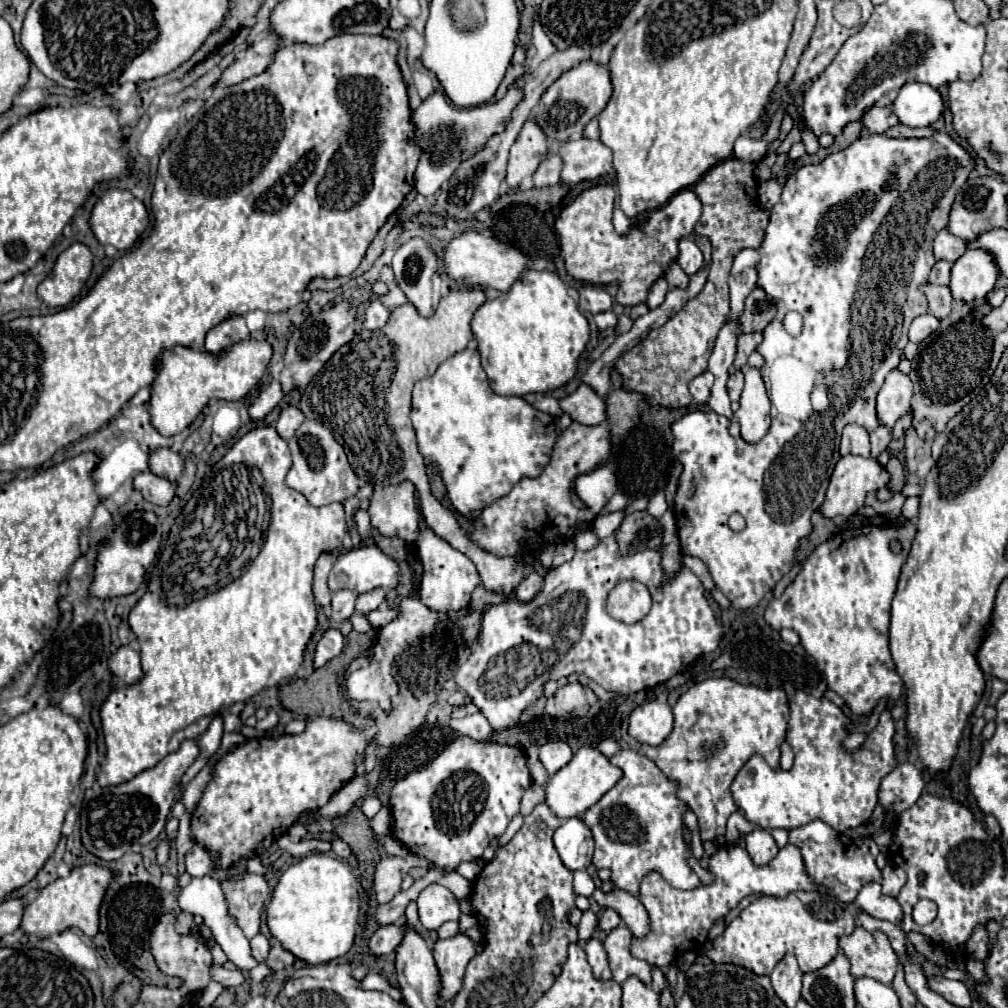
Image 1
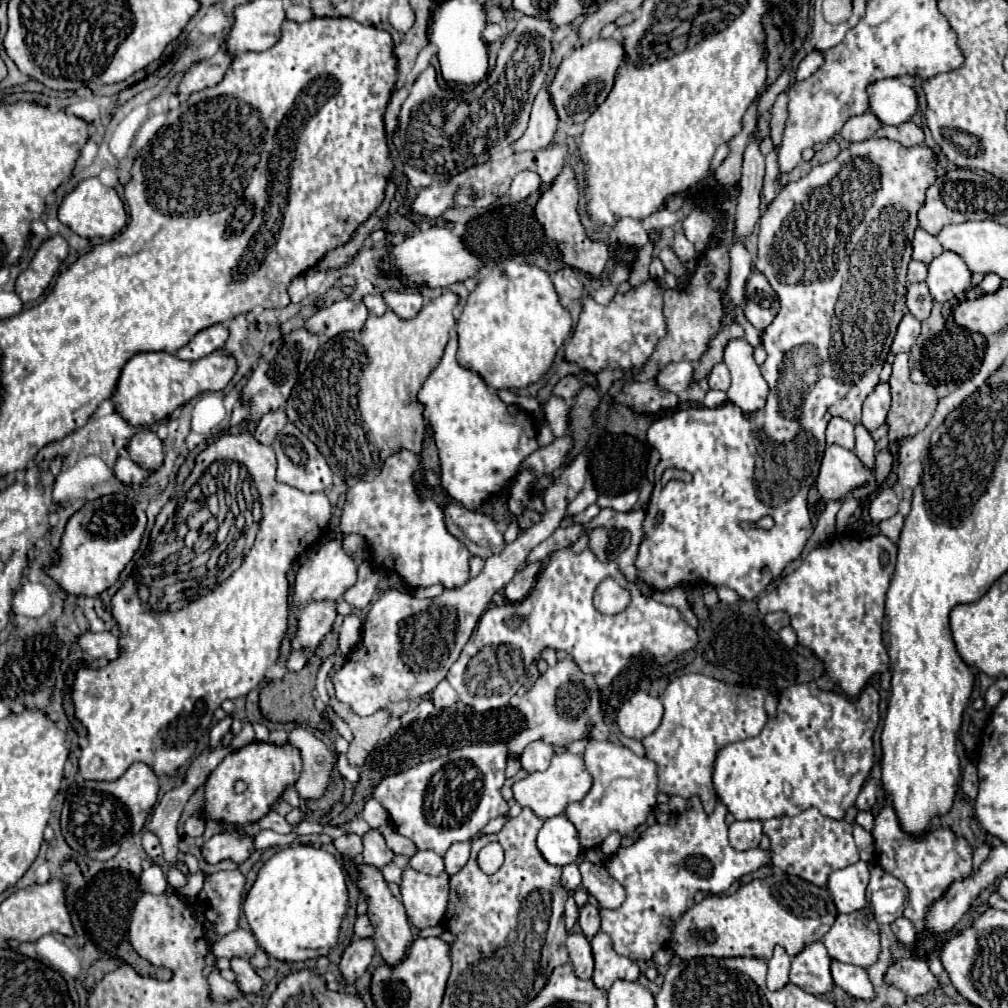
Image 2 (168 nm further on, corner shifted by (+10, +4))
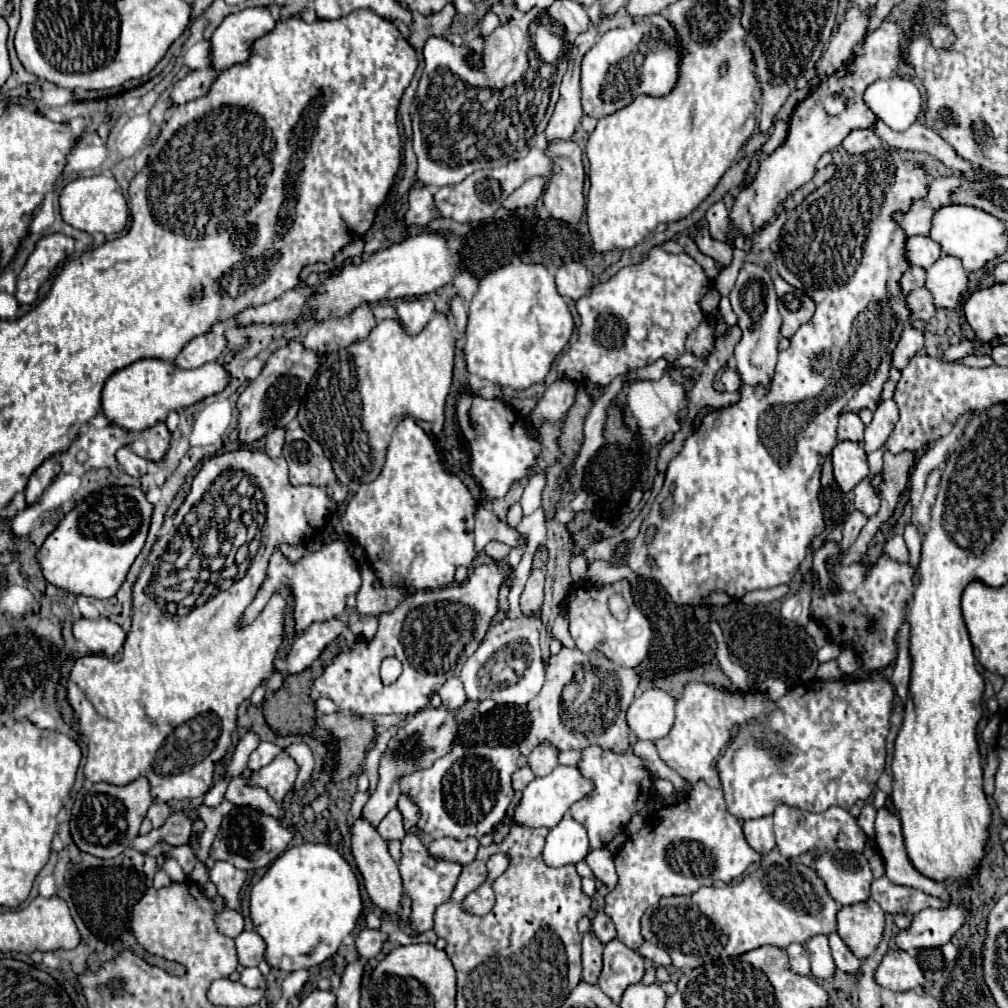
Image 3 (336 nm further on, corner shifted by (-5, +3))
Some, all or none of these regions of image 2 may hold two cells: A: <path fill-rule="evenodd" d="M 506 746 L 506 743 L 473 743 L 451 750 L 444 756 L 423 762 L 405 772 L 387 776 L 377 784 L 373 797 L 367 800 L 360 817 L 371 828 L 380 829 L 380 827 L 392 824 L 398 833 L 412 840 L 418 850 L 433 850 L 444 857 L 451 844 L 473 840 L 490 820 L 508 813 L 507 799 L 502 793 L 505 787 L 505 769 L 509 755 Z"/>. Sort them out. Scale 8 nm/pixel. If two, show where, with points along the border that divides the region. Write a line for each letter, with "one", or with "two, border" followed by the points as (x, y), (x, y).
A: two, border (373, 796), (389, 814), (392, 823)

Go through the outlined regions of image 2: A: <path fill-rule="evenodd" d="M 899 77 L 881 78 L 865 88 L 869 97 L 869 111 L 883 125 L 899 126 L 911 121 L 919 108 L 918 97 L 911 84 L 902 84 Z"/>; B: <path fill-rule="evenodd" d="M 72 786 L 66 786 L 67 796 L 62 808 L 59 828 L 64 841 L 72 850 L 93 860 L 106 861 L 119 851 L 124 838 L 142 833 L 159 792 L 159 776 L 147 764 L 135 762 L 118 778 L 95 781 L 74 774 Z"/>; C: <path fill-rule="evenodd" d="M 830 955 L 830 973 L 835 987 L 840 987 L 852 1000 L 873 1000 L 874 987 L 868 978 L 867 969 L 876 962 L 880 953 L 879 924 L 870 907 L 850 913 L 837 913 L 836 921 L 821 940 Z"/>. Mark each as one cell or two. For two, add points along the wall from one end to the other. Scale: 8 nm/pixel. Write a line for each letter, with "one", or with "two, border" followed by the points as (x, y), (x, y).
A: one
B: one
C: two, border (831, 959), (835, 958), (842, 962), (860, 965), (866, 969)

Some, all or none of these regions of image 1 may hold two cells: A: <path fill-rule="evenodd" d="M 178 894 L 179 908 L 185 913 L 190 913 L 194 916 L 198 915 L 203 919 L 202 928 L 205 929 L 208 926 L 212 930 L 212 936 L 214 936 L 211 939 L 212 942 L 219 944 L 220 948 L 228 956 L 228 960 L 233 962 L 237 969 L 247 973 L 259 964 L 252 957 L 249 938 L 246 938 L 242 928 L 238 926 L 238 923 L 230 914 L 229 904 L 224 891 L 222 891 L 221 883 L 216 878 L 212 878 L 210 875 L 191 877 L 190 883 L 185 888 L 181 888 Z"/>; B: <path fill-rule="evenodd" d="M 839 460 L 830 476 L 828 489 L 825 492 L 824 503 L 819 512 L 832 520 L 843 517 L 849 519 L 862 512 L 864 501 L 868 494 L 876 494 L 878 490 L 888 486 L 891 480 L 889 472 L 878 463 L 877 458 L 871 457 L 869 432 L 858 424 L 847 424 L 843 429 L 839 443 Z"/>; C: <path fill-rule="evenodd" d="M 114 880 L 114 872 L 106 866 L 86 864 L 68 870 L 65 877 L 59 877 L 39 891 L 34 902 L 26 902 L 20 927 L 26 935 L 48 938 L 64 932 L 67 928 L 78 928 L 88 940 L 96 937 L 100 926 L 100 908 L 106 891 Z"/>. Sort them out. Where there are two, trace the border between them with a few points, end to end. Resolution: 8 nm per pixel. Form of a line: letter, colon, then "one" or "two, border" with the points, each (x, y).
A: one
B: two, border (840, 456), (855, 454), (870, 457)
C: one

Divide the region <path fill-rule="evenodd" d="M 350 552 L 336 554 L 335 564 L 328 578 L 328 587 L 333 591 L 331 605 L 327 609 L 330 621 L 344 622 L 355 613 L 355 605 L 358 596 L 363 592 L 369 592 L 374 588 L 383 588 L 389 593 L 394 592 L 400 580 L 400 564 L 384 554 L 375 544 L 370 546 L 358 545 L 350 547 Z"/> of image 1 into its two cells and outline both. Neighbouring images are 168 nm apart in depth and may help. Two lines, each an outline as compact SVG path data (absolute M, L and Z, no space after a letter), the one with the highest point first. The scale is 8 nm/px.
M376 543L370 546L360 544L349 549L350 552L346 552L344 556L339 556L342 553L336 554L335 564L328 578L328 587L331 591L347 589L360 595L374 588L383 588L389 593L397 589L398 580L400 580L400 564L388 554L384 554Z
M352 590L333 591L331 596L331 605L327 609L327 614L330 621L344 622L355 613L356 600L358 594Z

